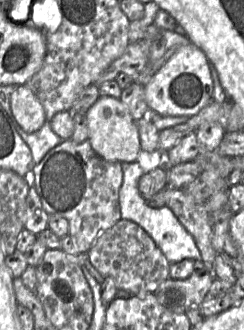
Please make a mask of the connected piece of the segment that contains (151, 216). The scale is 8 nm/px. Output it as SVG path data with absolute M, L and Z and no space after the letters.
M137 162L122 163L123 182L119 191L119 205L121 218L140 225L155 241L170 263L180 262L184 259L200 260L200 251L193 236L180 223L173 211L167 206L153 208L140 194L138 184L145 173L143 167Z

